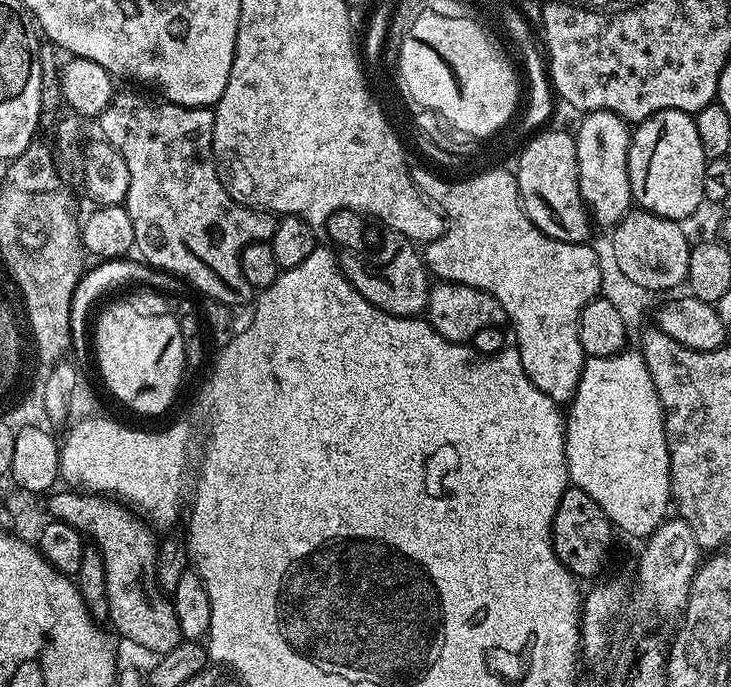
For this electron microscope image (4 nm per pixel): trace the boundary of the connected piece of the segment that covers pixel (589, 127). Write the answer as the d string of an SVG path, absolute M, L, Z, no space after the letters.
M590 112L583 117L580 129L575 129L576 157L580 171L580 194L591 219L615 226L630 211L634 201L628 173L630 128L622 117L613 112Z

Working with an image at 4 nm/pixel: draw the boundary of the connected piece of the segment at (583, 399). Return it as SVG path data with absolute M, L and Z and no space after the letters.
M621 350L615 356L590 356L585 359L576 393L566 408L564 457L568 463L569 481L590 494L590 498L602 506L619 531L621 528L632 536L647 538L669 515L672 473L668 470L664 407L660 405L643 351L628 351Z

